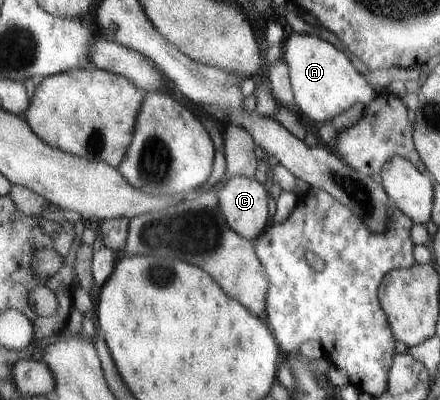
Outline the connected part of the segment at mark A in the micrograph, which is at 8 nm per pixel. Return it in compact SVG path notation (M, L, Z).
M293 33L286 40L285 60L291 69L294 91L299 101L301 113L314 121L331 121L346 113L358 103L370 106L379 97L364 74L356 69L350 57L336 45L316 34Z

